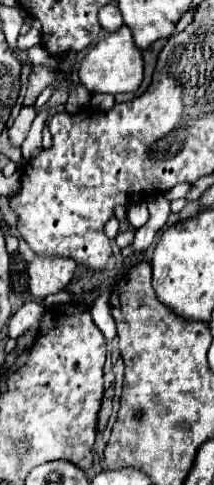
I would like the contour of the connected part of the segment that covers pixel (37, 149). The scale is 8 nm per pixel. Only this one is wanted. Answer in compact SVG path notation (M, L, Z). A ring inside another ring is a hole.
M48 110L38 112L27 138L21 146L23 161L26 163L36 157L42 150L42 130L46 124Z

